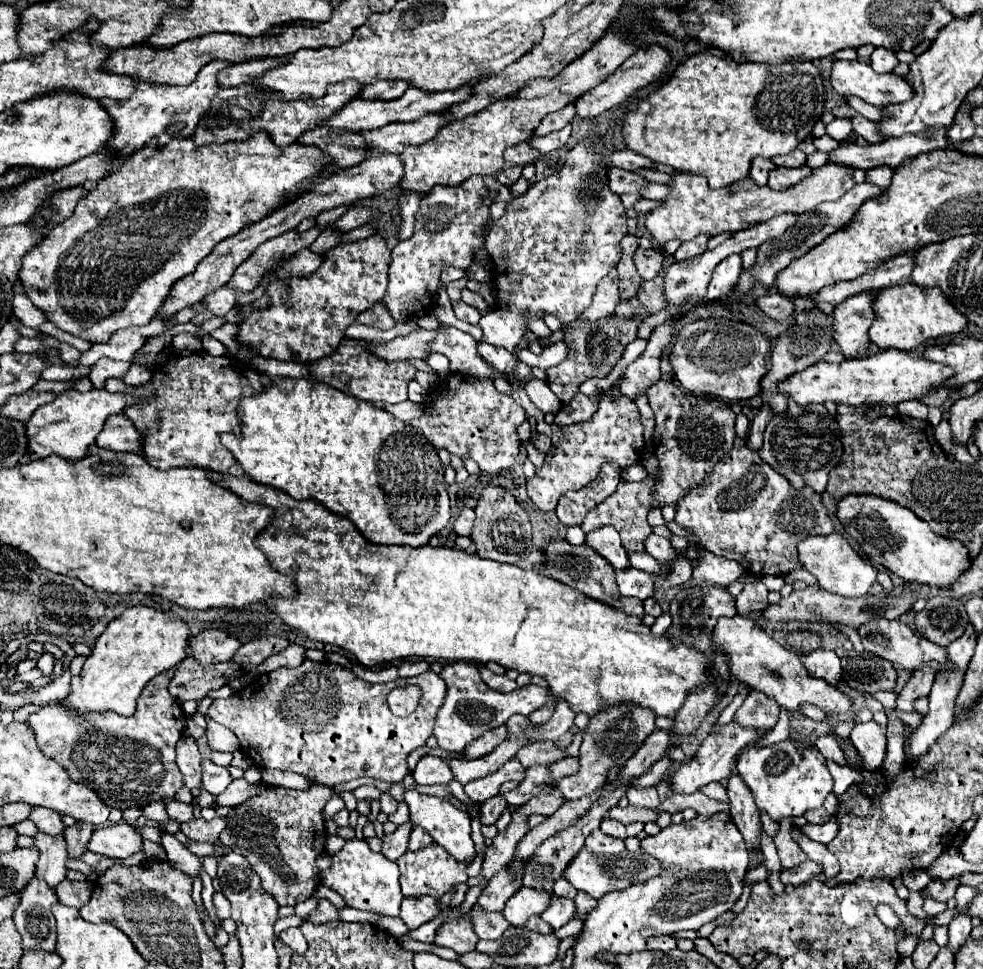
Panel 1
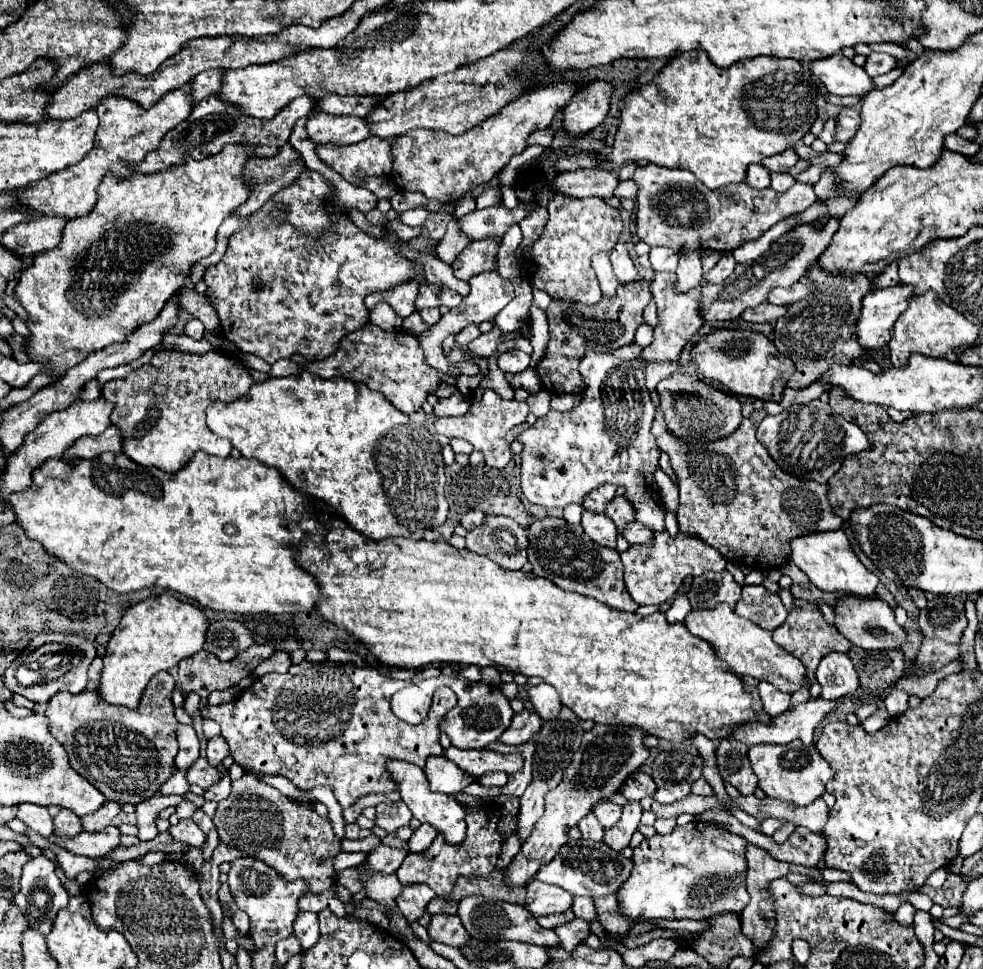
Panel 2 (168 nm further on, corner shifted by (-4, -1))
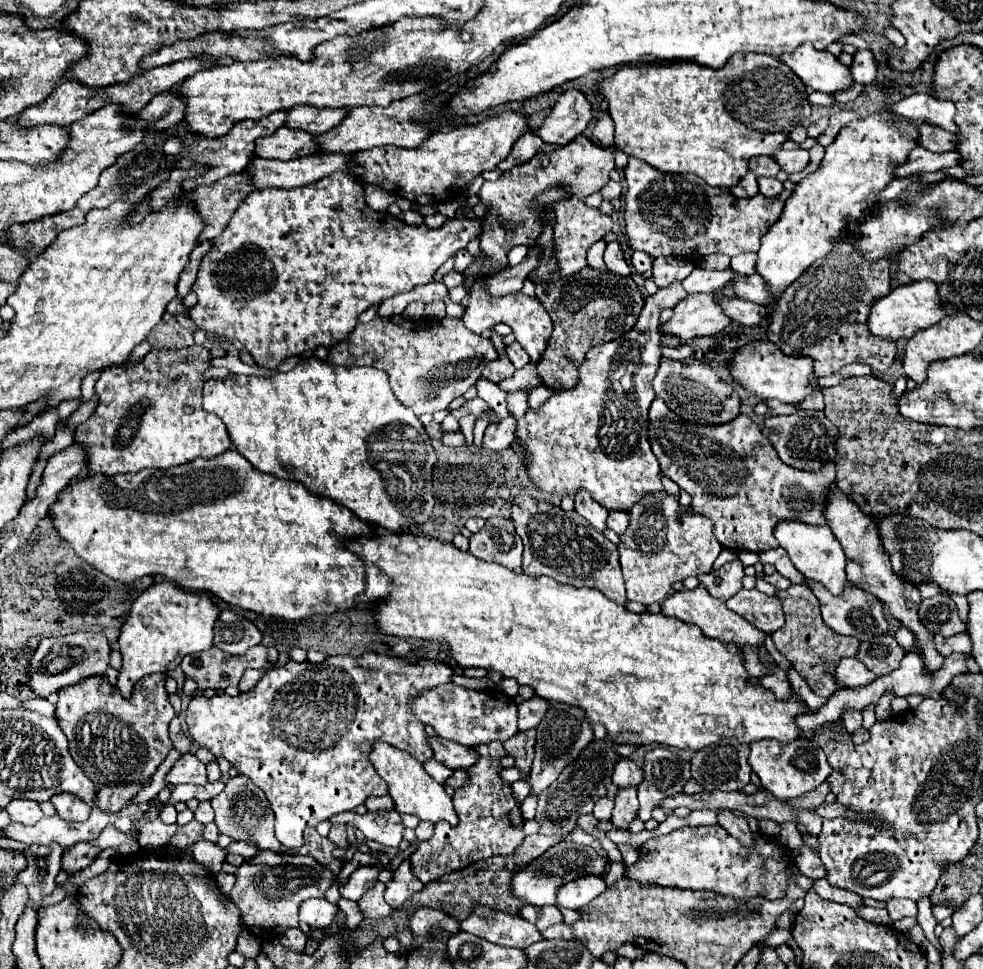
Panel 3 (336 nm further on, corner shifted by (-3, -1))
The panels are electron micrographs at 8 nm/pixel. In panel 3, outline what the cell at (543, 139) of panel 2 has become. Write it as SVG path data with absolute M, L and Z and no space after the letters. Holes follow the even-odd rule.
M529 131L529 133L523 133L523 135L515 141L509 157L507 157L505 161L501 161L501 163L497 165L497 169L499 169L499 171L509 171L509 169L513 169L515 165L521 165L521 163L529 161L529 159L541 149L541 145L543 145L543 141L537 139L537 135L533 135L531 131Z

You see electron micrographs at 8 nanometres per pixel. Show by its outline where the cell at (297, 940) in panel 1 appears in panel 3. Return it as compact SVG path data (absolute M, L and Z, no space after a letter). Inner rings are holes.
M309 899L301 905L299 921L307 923L311 929L325 929L331 925L337 913L339 913L337 903L331 903L327 899Z

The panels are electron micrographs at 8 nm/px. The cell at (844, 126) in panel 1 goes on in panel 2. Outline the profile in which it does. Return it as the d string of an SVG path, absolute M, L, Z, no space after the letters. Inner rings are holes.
M828 119L824 125L824 131L818 135L826 145L832 145L836 141L836 121Z

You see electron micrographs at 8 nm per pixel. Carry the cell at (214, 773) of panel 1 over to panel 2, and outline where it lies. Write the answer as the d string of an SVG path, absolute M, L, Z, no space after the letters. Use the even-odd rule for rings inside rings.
M200 757L200 759L188 769L186 779L188 779L192 785L198 785L198 787L202 787L202 789L206 791L206 789L210 789L210 785L214 785L214 783L220 779L220 771L218 771L218 767L210 765L210 763L206 761L206 757Z

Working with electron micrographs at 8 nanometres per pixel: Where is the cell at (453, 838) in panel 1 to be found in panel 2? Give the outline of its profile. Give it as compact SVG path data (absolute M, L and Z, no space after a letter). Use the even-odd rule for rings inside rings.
M388 761L388 771L396 779L398 791L402 795L402 801L408 805L412 815L422 823L430 823L438 833L444 835L446 843L462 845L462 841L466 839L466 821L464 821L466 811L464 811L464 807L450 795L430 791L424 771L420 767L416 767L416 765L410 765L406 761Z

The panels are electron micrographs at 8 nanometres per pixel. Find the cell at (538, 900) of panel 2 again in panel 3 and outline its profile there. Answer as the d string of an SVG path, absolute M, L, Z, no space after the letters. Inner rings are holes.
M585 875L585 877L579 877L579 879L573 879L573 881L565 883L557 893L557 903L561 907L579 909L579 907L589 905L605 889L607 889L607 885L605 885L603 877Z

